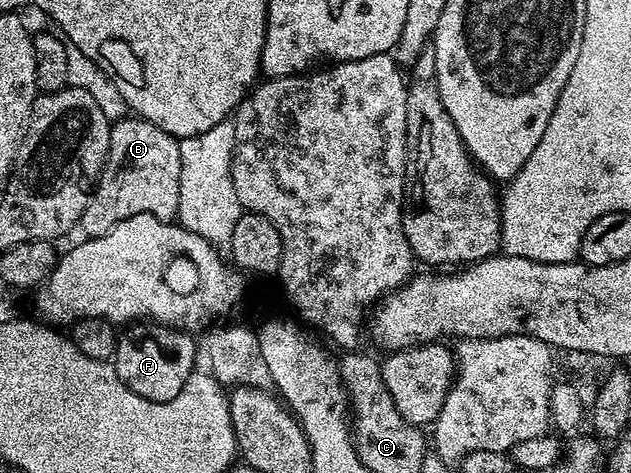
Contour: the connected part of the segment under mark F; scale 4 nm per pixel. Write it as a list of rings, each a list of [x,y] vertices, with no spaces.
[[[133,323],[128,326],[118,336],[117,350],[112,359],[112,367],[117,373],[117,377],[135,395],[139,395],[148,401],[155,403],[167,403],[183,391],[183,387],[189,382],[189,377],[195,371],[193,365],[197,361],[197,351],[199,355],[199,345],[193,342],[194,334],[189,331],[171,329],[168,325],[159,325],[156,323]]]

